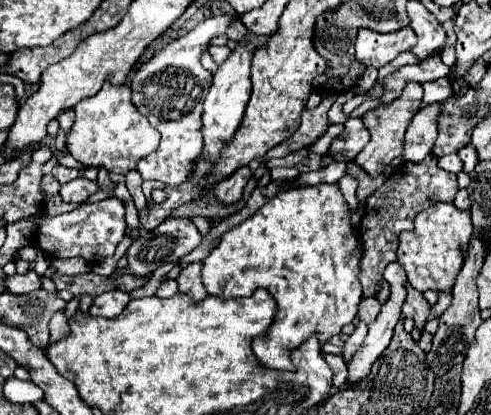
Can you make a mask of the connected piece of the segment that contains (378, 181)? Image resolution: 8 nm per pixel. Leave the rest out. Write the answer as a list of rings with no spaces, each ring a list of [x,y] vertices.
[[[348,162],[346,174],[348,174],[348,176],[354,176],[354,178],[358,180],[356,198],[358,198],[360,202],[364,202],[368,196],[372,196],[372,194],[384,184],[384,180],[386,180],[386,176],[376,176],[376,178],[368,176],[368,174],[366,174],[358,164],[354,164],[354,162]]]

